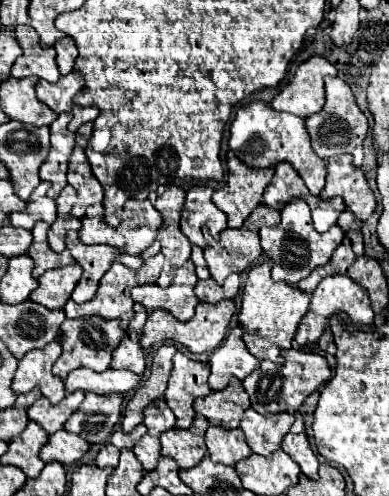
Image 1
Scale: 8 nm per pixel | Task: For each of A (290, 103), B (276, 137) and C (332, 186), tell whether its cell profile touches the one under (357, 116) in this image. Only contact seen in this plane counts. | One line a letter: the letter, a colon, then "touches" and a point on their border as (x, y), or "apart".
A: touches (324, 95)
B: touches (310, 143)
C: touches (350, 160)

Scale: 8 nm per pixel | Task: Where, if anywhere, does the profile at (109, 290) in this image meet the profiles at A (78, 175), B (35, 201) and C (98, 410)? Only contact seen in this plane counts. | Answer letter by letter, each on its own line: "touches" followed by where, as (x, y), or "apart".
A: apart
B: apart
C: apart

